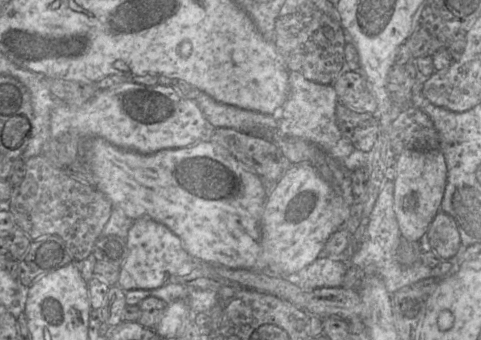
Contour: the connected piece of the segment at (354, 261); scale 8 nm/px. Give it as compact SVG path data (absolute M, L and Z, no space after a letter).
M385 181L377 197L369 218L361 214L360 224L351 235L348 247L341 256L341 261L347 267L359 267L364 276L375 275L381 278L386 289L392 295L404 288L410 288L414 283L432 276L432 269L422 263L403 266L397 260L397 248L401 233L394 211L394 184Z

